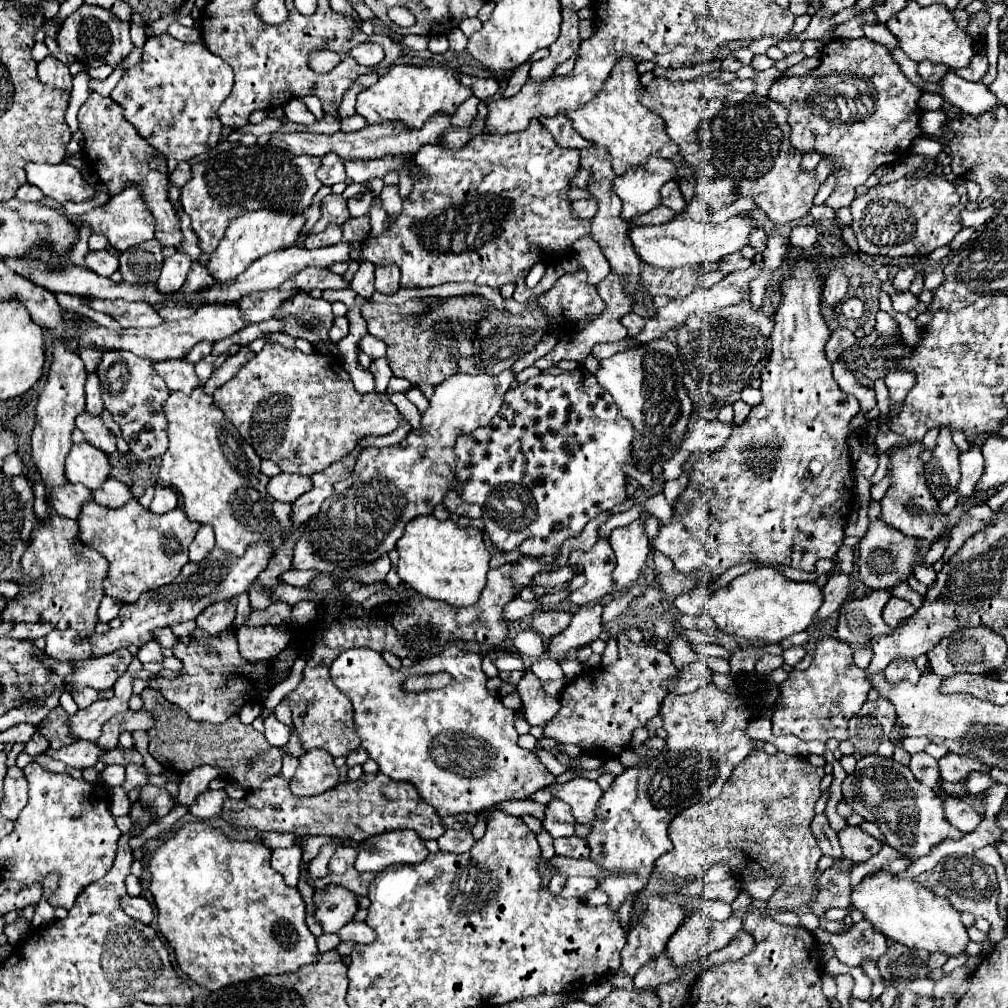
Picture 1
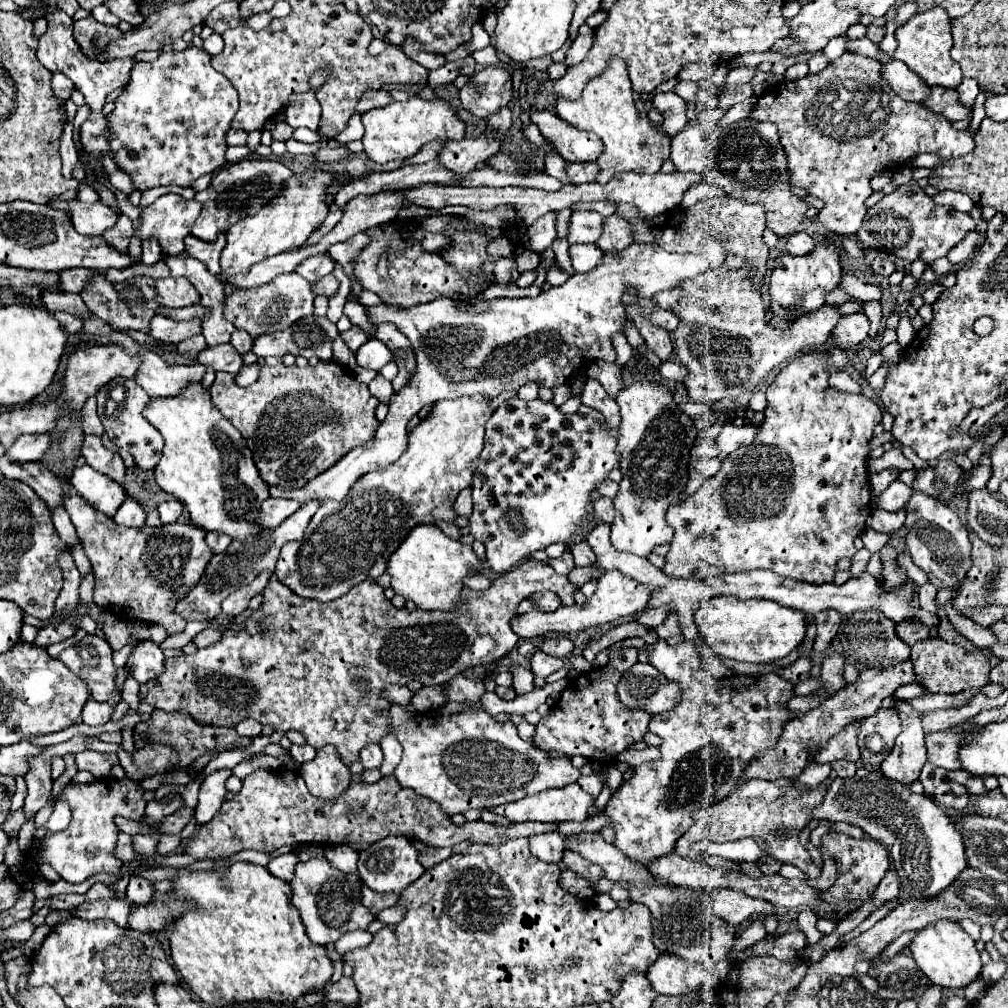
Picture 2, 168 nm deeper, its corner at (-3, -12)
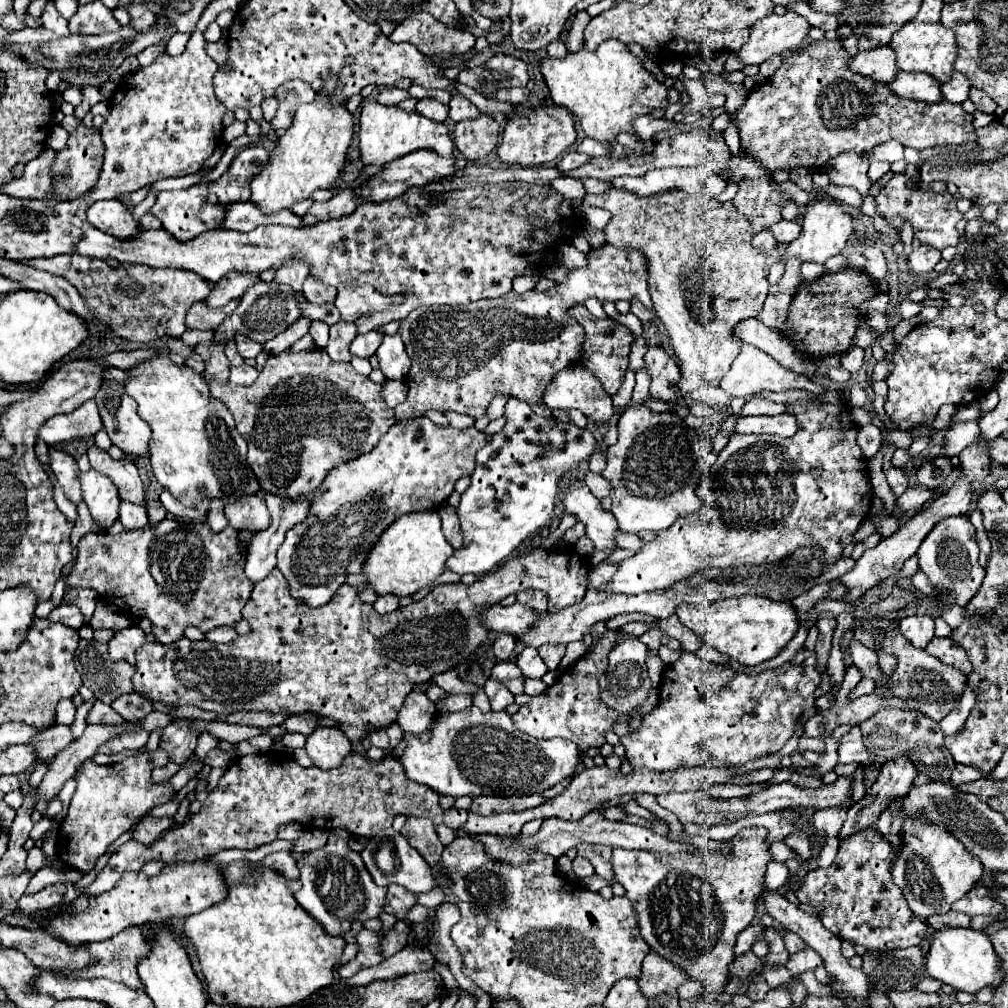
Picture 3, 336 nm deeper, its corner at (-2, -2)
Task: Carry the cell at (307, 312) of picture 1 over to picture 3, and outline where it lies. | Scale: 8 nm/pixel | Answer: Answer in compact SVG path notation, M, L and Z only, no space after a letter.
M236 335L236 343L238 343L240 355L244 355L246 359L252 359L252 357L256 357L260 351L264 351L264 345L252 343L252 339L244 339L244 335Z

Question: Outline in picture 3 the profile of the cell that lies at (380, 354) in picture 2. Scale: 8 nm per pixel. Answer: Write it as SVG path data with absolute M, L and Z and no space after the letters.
M368 331L366 335L358 335L352 341L350 353L356 355L356 357L366 357L368 359L368 357L372 357L376 353L380 341L382 341L382 335L378 331Z

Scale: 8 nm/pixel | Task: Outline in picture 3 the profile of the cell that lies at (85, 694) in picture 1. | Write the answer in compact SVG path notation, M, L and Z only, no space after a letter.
M96 701L96 703L92 705L92 709L90 709L90 713L88 713L86 719L88 719L88 723L92 723L92 725L98 725L98 723L112 725L112 723L120 723L120 721L122 721L120 715L118 715L110 705L100 703L100 701Z

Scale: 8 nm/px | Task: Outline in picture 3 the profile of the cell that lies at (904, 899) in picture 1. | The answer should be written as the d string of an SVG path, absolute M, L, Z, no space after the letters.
M942 927L928 937L930 949L926 955L926 971L932 979L952 985L958 991L978 993L982 987L1000 985L1004 973L998 965L998 957L986 933L962 927Z

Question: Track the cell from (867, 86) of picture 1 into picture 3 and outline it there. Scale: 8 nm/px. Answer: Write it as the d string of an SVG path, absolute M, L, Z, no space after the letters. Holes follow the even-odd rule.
M824 39L818 43L810 43L804 47L804 51L796 51L792 55L784 57L782 67L766 79L766 83L754 91L748 93L746 103L738 109L734 115L736 127L740 131L742 149L748 149L754 157L758 157L766 169L822 169L828 165L830 159L838 157L840 153L870 153L876 145L882 145L890 139L914 147L918 151L930 149L930 147L958 147L964 143L974 141L974 125L972 115L966 113L960 105L954 103L920 103L910 99L900 99L898 95L892 95L884 83L876 83L868 77L854 75L848 71L848 59L850 55L842 47L842 39ZM852 81L856 83L860 91L866 91L860 101L852 101Z

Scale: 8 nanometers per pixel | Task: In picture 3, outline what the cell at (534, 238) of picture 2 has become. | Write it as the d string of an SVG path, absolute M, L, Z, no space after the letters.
M610 189L602 195L584 195L584 199L564 199L558 207L558 215L560 217L570 217L570 215L578 215L580 213L580 207L582 205L596 205L596 207L602 207L602 209L608 209L612 213L610 221L608 221L608 237L606 241L616 245L616 247L634 247L634 249L640 249L646 253L648 257L648 283L650 283L650 295L652 295L652 303L654 303L654 311L656 315L660 317L660 321L664 323L668 335L670 335L670 341L672 341L672 349L680 361L680 393L686 395L694 389L698 389L702 385L702 379L720 379L732 365L732 361L738 357L740 353L740 347L746 345L742 339L738 339L734 335L734 327L738 323L748 318L755 318L762 310L763 303L769 292L769 283L766 278L766 265L764 265L764 255L762 251L754 249L752 247L752 227L748 223L748 219L744 219L744 215L740 215L740 211L736 211L734 203L732 201L726 201L726 203L720 203L716 199L710 199L710 197L700 197L700 199L694 199L690 197L686 191L666 191L666 193L660 193L660 195L652 195L652 197L638 197L630 191L624 191L624 189Z

